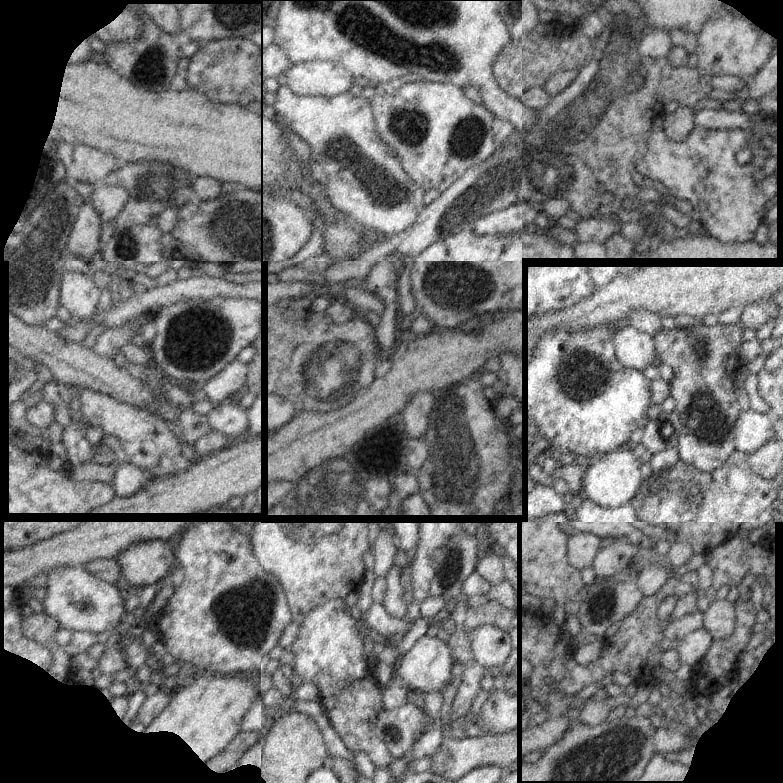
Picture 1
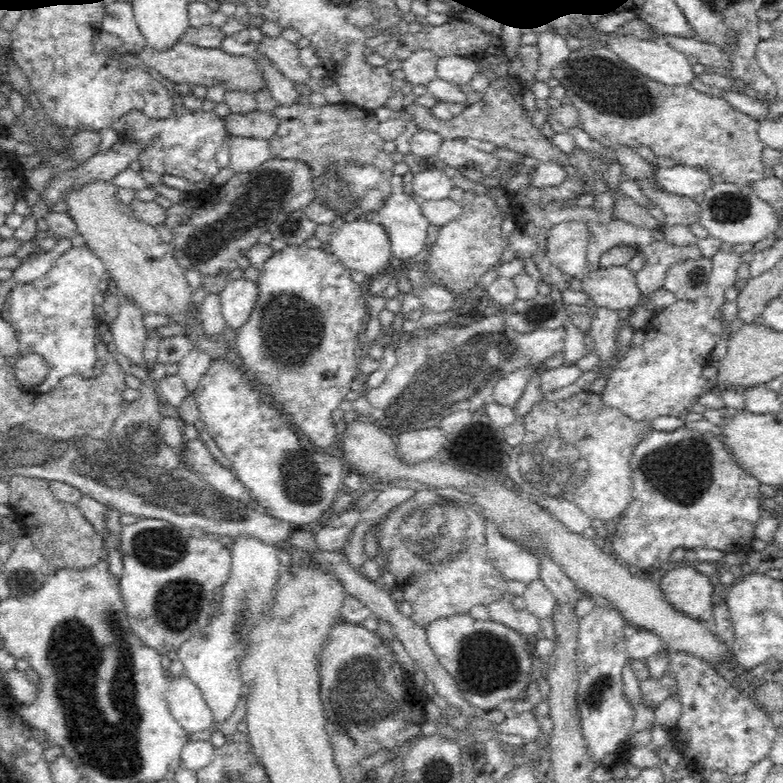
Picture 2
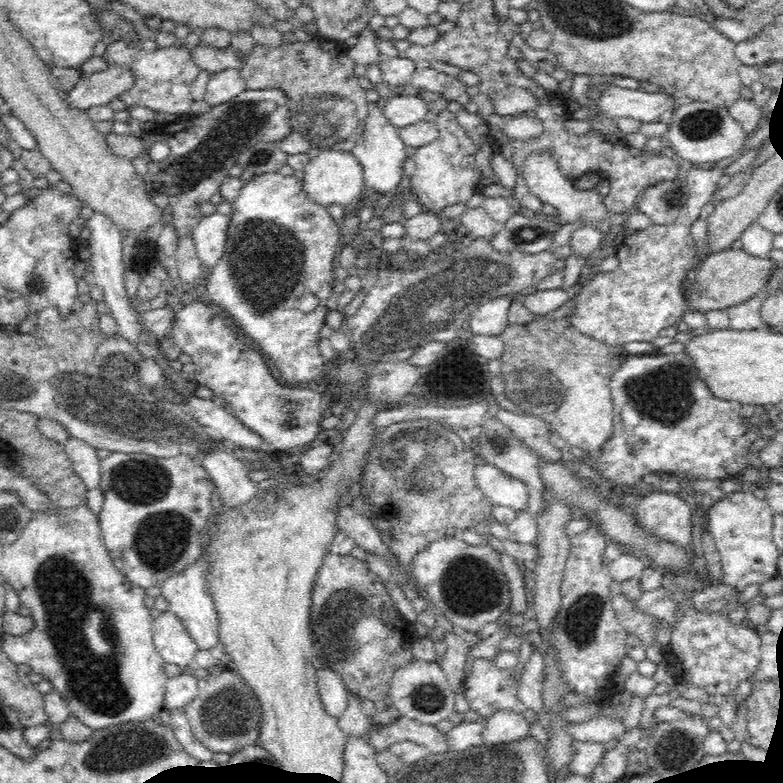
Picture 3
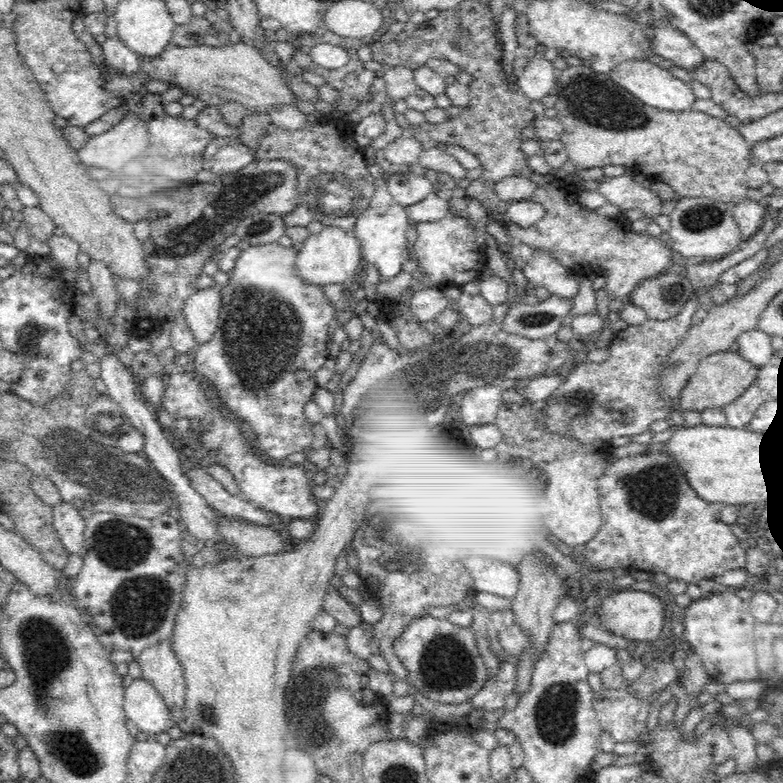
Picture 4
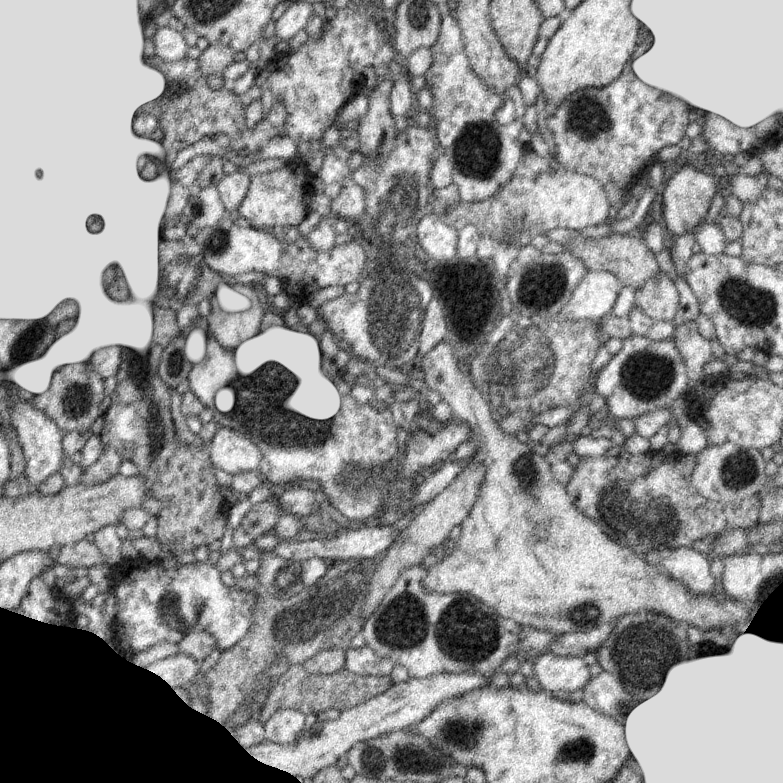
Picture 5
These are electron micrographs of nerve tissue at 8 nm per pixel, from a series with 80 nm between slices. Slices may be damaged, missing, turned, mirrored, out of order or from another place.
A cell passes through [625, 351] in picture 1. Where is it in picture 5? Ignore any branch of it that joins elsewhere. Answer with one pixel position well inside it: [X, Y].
[234, 452]

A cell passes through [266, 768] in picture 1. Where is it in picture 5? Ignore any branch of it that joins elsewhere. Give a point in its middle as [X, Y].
[517, 16]

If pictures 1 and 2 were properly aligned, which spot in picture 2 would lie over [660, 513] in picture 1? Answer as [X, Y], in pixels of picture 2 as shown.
[368, 186]

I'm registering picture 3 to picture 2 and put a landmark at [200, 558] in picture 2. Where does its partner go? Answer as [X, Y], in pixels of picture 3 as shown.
[185, 491]

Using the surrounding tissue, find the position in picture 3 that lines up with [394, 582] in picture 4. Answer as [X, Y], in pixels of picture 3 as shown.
[410, 502]

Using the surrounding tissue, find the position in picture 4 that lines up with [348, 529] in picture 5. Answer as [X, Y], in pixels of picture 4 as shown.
[178, 455]

